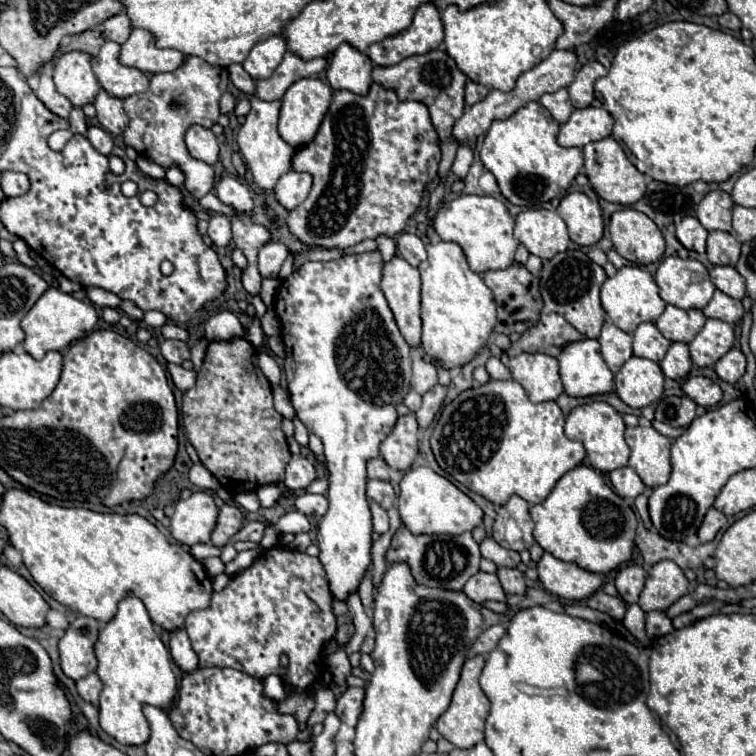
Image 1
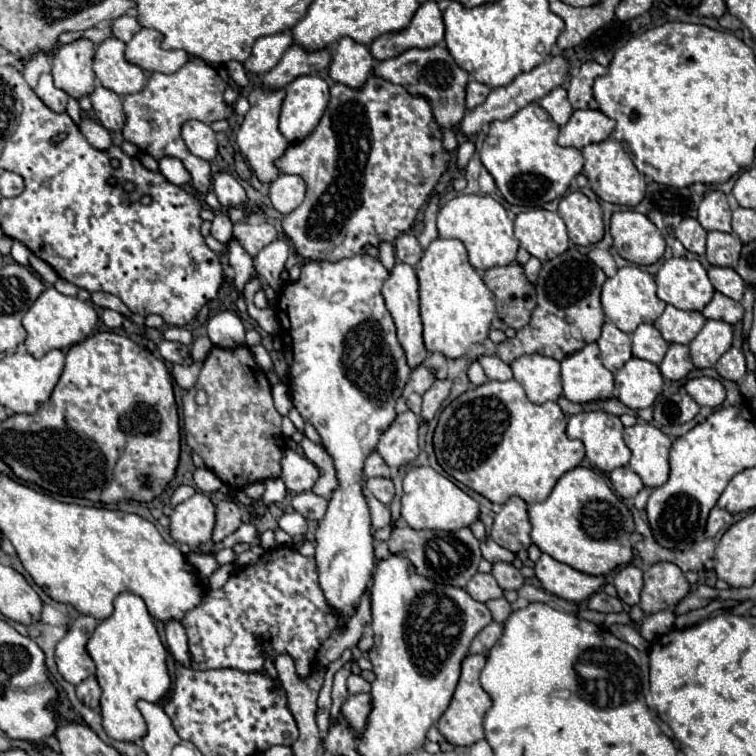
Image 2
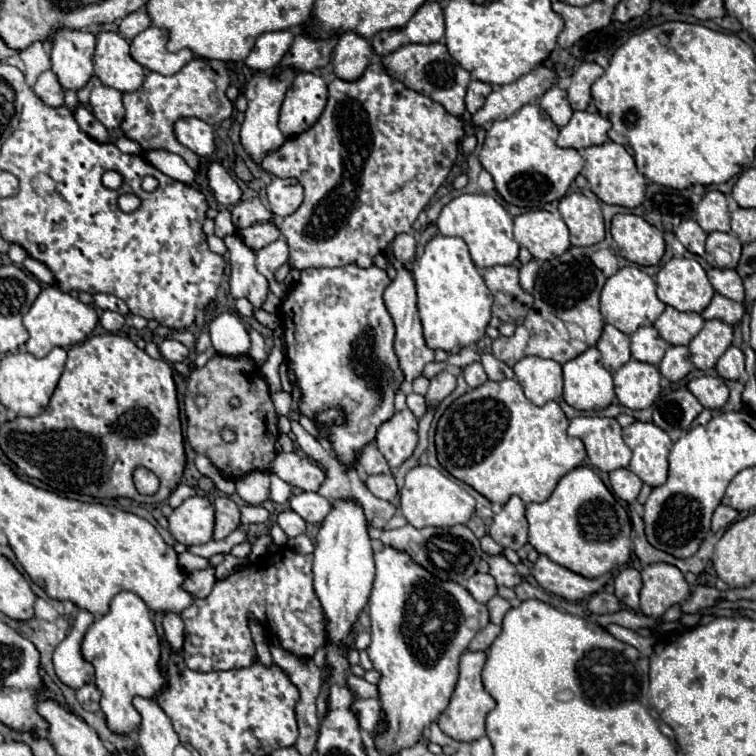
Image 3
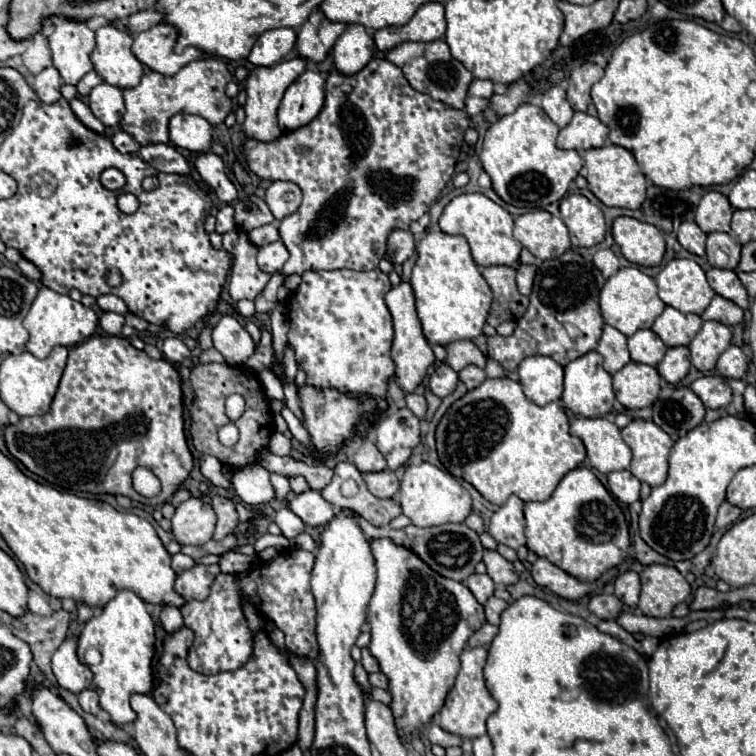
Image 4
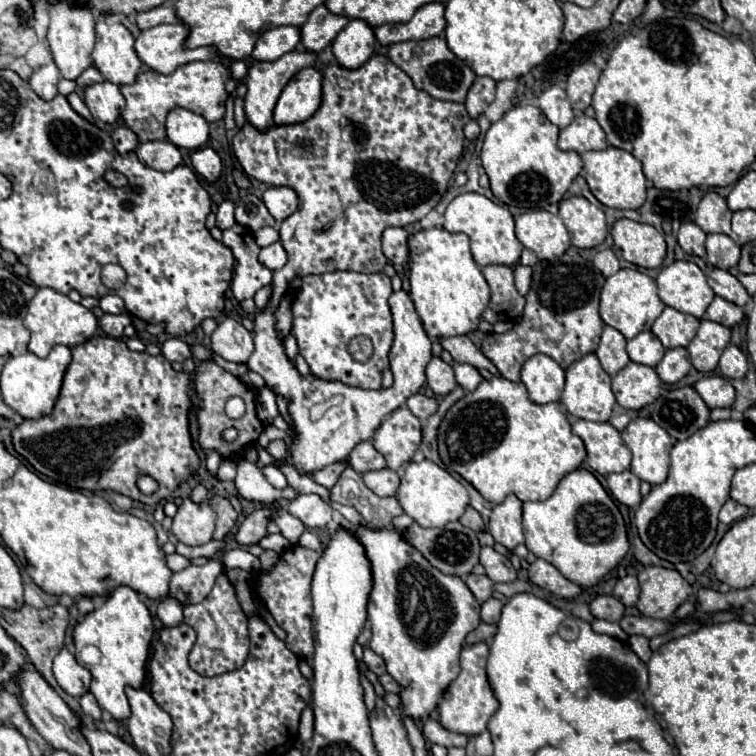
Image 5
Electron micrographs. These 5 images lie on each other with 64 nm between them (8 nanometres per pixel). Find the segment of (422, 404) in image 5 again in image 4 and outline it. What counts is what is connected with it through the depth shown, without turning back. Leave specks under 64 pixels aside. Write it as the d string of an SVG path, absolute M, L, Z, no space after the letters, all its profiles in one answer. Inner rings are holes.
M408 394L408 396L406 396L406 404L408 404L408 408L410 408L420 420L424 420L424 414L426 414L426 398L424 398L424 396Z

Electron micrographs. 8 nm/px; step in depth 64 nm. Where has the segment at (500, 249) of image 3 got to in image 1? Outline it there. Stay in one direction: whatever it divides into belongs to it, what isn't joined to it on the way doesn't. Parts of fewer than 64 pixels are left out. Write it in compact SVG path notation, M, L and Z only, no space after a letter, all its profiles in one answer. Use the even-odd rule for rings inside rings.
M458 196L440 208L440 212L434 216L432 226L440 240L456 242L464 250L468 266L476 274L484 274L488 270L504 270L514 262L514 252L522 244L514 238L518 209L511 203L508 208L492 196Z

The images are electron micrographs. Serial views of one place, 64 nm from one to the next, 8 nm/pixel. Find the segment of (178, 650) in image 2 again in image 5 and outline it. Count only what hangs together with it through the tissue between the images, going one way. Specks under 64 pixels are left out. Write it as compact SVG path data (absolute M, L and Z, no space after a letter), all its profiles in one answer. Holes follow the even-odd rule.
M164 598L158 606L158 618L164 626L180 626L182 624L182 604L176 598Z

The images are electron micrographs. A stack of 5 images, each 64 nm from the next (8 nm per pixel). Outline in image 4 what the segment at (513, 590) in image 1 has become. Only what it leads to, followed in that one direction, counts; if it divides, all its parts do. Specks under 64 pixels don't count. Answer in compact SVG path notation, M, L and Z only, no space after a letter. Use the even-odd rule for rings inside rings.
M484 550L484 564L488 568L488 576L496 582L496 584L516 584L518 582L518 574L512 566L512 562L508 562L506 558L502 558L496 550Z

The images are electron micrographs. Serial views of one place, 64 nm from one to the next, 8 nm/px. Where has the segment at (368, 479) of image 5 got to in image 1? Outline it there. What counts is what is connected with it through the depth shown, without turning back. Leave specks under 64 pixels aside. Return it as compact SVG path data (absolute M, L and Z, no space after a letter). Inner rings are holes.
M368 480L366 484L366 496L370 500L374 500L376 504L380 504L384 510L392 508L396 502L396 492L390 486L390 482L382 482L382 480Z

